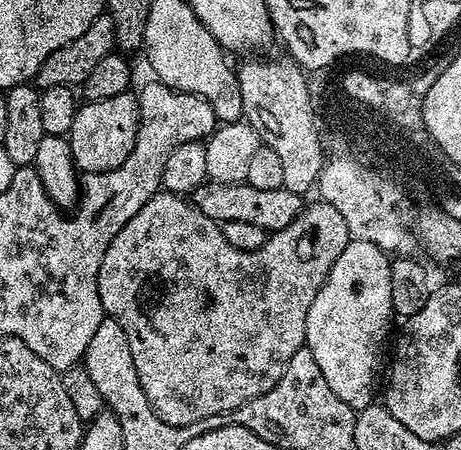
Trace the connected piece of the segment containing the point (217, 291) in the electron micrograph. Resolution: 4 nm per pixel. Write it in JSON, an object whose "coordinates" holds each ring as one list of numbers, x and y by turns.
{"coordinates":[[159,190,152,198,148,198,148,202,144,202,144,206,140,206,140,210,136,210,136,214,132,214,132,218,128,218,128,222,124,222,120,234,112,238,108,250,104,250,104,262,100,262,98,275,102,311,109,319,124,326,124,334,128,334,128,350,132,350,132,366,136,366,136,378,140,378,140,386,161,420,172,426,188,426,204,418,223,416,225,412,244,406,244,402,252,402,252,398,260,398,260,394,268,394,268,390,272,390,272,386,280,382,280,378,286,373,288,362,292,362,292,354,296,354,296,350,305,345,308,310,312,310,316,294,320,294,336,258,340,258,344,246,352,239,348,222,344,222,344,214,340,214,340,210,336,210,336,206,332,206,327,200,318,198,315,201,315,204,307,203,302,213,291,224,284,226,284,230,269,233,260,250,245,252,230,245,224,239,221,223,208,218,208,214,201,212,189,199]]}

